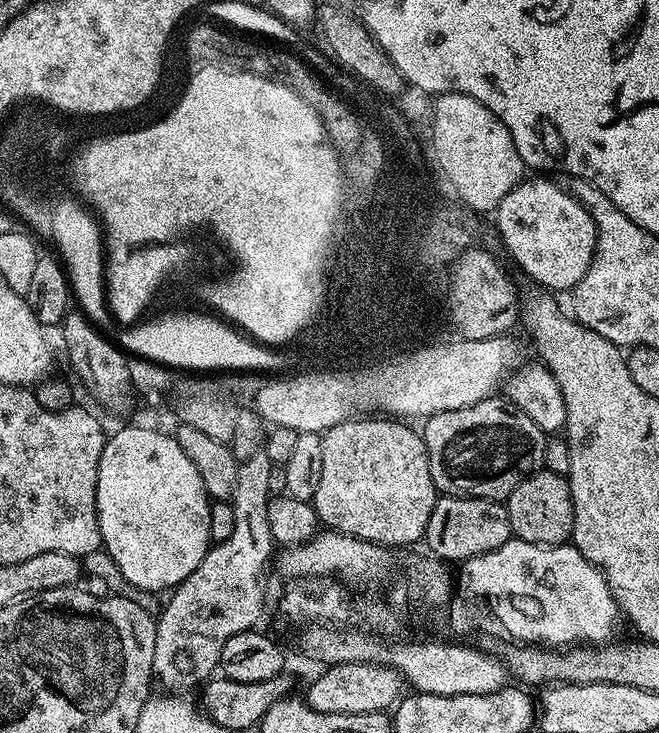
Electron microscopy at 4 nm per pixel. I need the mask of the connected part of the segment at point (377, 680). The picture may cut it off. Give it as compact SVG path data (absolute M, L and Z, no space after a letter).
M334 664L323 671L306 693L309 706L322 714L388 712L406 692L404 677L383 664Z

